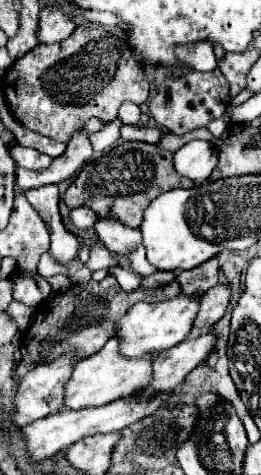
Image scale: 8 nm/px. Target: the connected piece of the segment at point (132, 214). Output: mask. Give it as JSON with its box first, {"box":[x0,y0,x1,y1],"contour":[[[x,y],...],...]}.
{"box":[63,141,193,229],"contour":[[[125,141],[91,159],[69,185],[63,201],[69,209],[89,207],[101,219],[113,217],[123,225],[137,229],[143,221],[143,211],[147,205],[163,191],[175,187],[193,187],[193,183],[175,171],[173,153],[161,149],[159,145]]]}

